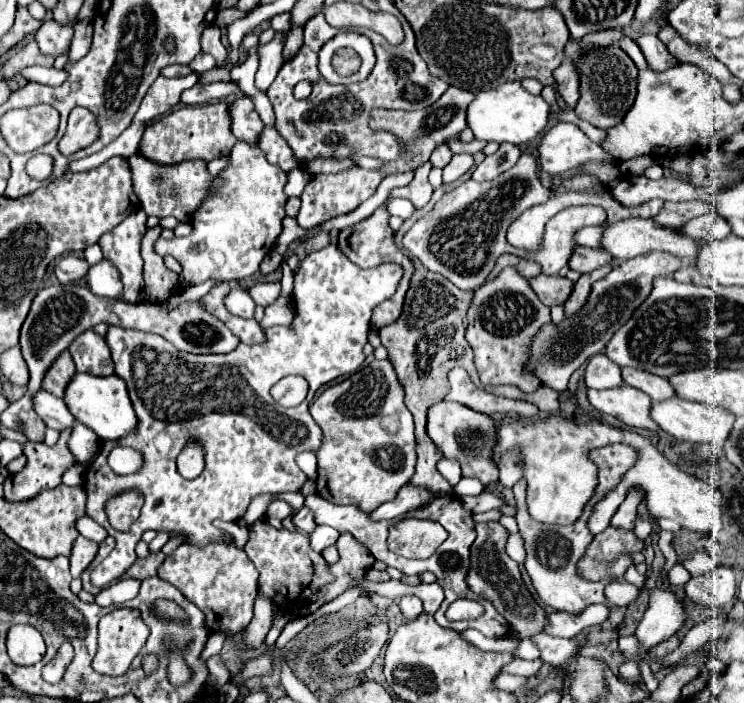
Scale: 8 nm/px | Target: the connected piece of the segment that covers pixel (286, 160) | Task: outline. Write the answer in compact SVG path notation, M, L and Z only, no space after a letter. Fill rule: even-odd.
M264 128L260 136L260 150L266 154L270 164L276 164L286 172L300 166L296 158L292 158L292 148L284 142L284 138L280 138L280 134L276 134L274 128Z

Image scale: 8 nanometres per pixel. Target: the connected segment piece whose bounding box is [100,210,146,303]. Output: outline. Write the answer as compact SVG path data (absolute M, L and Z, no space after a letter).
M138 210L128 216L116 230L100 238L104 258L108 258L122 274L123 298L128 303L145 298L143 260L140 258L140 240L146 232L146 214Z

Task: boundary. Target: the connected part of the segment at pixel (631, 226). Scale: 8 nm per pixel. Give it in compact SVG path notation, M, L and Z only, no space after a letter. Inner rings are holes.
M630 218L630 220L620 220L616 224L602 224L602 240L600 240L602 248L606 252L610 252L616 260L630 260L634 256L640 254L648 254L654 250L662 250L662 252L670 252L674 256L680 258L694 258L694 254L698 252L700 244L694 242L692 238L684 236L680 230L672 230L672 228L664 228L654 224L652 220L644 220L644 218Z

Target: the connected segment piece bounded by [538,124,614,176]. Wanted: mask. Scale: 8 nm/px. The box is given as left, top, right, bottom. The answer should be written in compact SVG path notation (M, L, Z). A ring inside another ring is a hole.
M556 124L540 140L538 162L548 174L562 174L564 170L574 170L590 160L614 162L600 144L592 142L574 124Z

